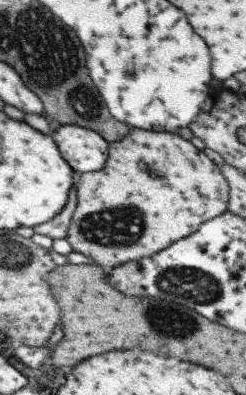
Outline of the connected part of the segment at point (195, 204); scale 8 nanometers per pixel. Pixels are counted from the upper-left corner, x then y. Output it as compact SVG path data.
M132 127L124 139L109 143L109 156L104 169L82 173L80 181L77 181L78 203L65 237L74 252L93 259L96 265L111 269L121 263L152 256L170 247L171 243L192 235L206 220L227 211L229 185L221 168L203 150L196 148L177 132Z

